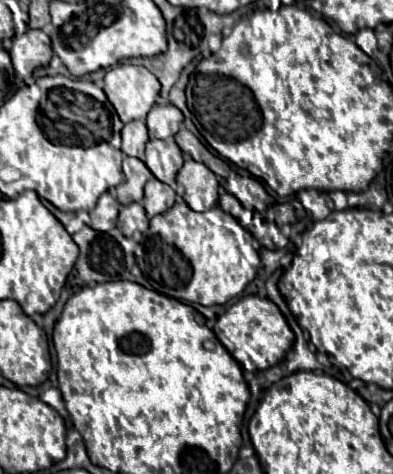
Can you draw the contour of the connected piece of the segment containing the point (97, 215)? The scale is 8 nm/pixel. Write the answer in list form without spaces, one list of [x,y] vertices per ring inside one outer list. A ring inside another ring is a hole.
[[[105,192],[99,198],[97,206],[89,212],[89,216],[91,216],[91,228],[99,230],[99,232],[107,232],[107,230],[115,228],[119,208],[121,208],[121,204],[117,202],[117,198],[111,196],[111,192]]]

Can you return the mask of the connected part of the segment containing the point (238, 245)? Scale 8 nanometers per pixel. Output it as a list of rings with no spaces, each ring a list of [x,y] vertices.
[[[177,200],[175,206],[169,208],[165,214],[153,216],[149,230],[143,234],[141,244],[143,244],[145,254],[149,256],[145,262],[143,276],[149,280],[153,290],[157,290],[165,296],[177,298],[181,302],[203,304],[203,306],[227,304],[229,300],[233,300],[237,294],[243,292],[243,288],[255,278],[255,274],[259,270],[260,256],[253,247],[253,241],[253,236],[219,206],[215,206],[207,212],[193,212],[183,200]]]

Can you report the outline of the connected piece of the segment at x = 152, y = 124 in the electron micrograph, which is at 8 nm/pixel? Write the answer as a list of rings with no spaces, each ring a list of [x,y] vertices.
[[[155,104],[147,116],[151,138],[171,138],[183,124],[183,114],[173,104]]]

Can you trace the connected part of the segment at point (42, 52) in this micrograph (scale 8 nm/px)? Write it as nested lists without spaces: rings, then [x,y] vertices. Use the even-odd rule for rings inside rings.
[[[27,30],[23,36],[17,36],[13,40],[13,48],[9,50],[13,68],[19,76],[31,74],[35,68],[47,66],[53,50],[51,40],[43,30]]]

